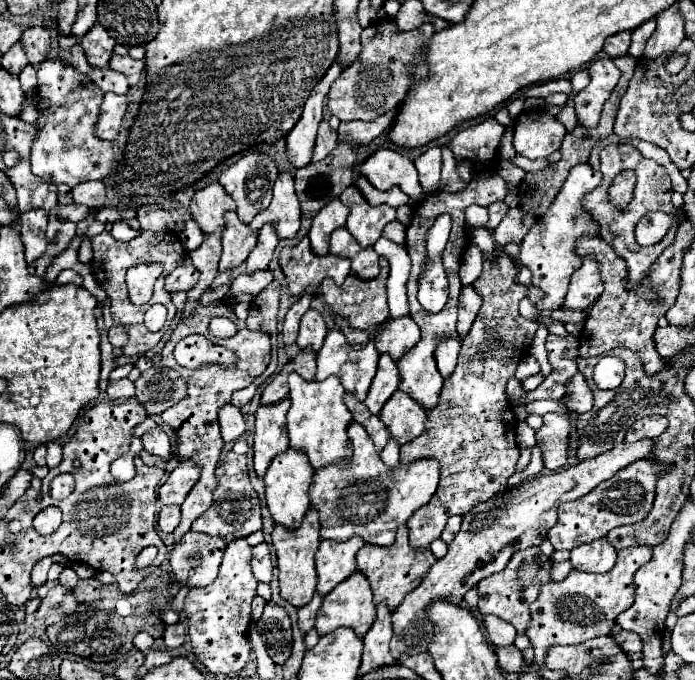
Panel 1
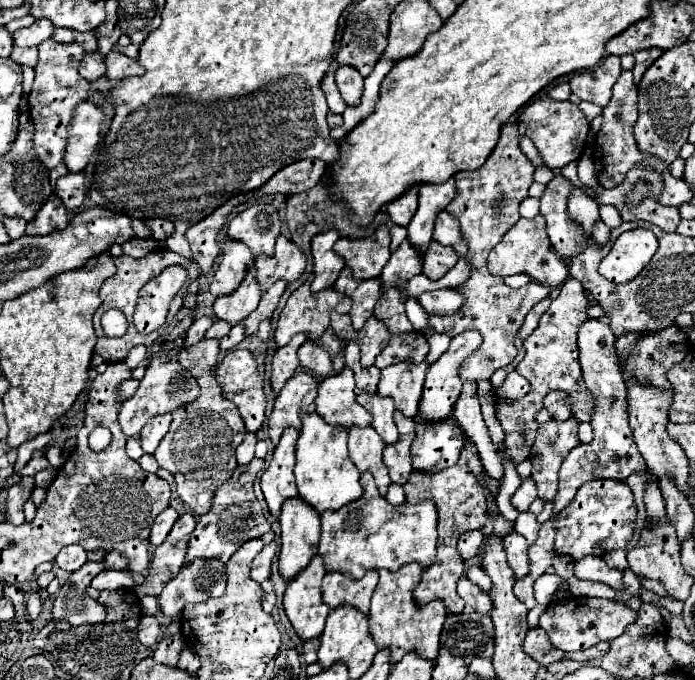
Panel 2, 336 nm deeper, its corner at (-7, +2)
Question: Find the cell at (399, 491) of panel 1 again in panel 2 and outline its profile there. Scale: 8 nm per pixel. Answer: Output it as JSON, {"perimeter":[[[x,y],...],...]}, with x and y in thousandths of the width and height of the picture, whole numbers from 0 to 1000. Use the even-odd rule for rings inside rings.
{"perimeter":[[[522,718],[522,729],[508,735],[488,750],[468,750],[462,756],[462,794],[459,815],[465,818],[468,838],[488,838],[496,844],[508,844],[505,850],[522,847],[531,835],[557,835],[574,838],[586,826],[603,826],[606,832],[617,832],[626,824],[629,803],[629,744],[623,735],[606,735],[603,741],[563,741],[554,729],[545,726],[542,718]]]}

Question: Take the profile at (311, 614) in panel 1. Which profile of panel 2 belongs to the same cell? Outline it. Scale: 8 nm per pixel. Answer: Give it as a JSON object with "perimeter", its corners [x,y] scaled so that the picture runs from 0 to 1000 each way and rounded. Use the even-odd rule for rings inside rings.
{"perimeter":[[[459,938],[439,941],[439,947],[436,947],[436,965],[439,965],[442,976],[447,976],[447,974],[456,971],[456,956],[459,956]]]}

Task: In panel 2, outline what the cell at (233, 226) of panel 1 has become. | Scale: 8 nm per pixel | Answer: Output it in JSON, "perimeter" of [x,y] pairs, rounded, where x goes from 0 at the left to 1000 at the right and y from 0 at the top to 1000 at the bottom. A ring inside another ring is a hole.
{"perimeter":[[[361,388],[355,394],[353,409],[332,432],[312,435],[306,456],[309,456],[312,468],[327,471],[332,479],[338,479],[341,474],[353,471],[370,453],[373,438],[376,438],[376,426],[373,426],[373,415],[367,409],[367,388]]]}

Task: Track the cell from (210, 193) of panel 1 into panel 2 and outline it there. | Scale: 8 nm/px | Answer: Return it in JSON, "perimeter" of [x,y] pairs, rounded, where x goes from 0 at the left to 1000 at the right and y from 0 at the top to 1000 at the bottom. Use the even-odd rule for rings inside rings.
{"perimeter":[[[324,347],[318,356],[318,385],[309,394],[301,418],[304,432],[315,435],[335,429],[344,421],[344,412],[350,412],[350,400],[355,397],[355,388],[361,388],[364,382],[367,376],[347,353],[335,353]]]}

